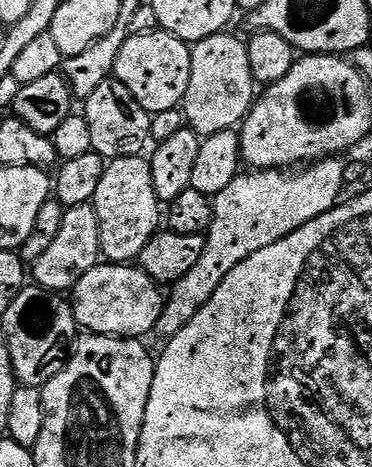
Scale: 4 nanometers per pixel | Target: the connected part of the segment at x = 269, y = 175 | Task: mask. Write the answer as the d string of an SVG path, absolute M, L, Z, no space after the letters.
M336 156L321 158L318 162L305 165L299 172L285 172L283 169L277 168L237 174L233 182L226 184L226 188L222 188L222 192L214 195L212 223L204 239L202 256L198 260L198 264L194 264L194 268L190 268L190 272L186 272L186 276L171 283L169 290L172 291L167 291L164 311L162 316L158 316L155 333L161 334L161 339L164 340L173 338L178 331L186 328L186 324L190 324L190 320L194 320L194 316L208 303L210 296L214 296L214 292L220 287L222 280L226 280L229 272L238 264L242 264L242 260L254 256L254 252L262 252L262 248L270 248L270 244L278 244L278 240L290 236L290 232L298 232L298 228L302 228L302 224L333 210L341 201L340 190L344 189L344 162Z

